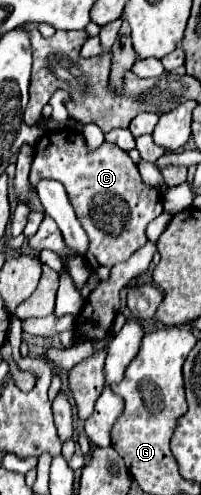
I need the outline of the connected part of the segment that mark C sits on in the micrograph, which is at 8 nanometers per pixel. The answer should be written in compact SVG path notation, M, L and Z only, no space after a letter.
M73 128L49 130L35 146L35 160L31 164L31 188L37 188L37 180L59 180L75 208L75 214L89 236L89 268L109 280L109 272L115 264L125 262L137 248L147 242L145 228L163 212L163 196L159 190L143 186L137 164L121 152L117 144L103 142L97 150L89 150L81 132Z

